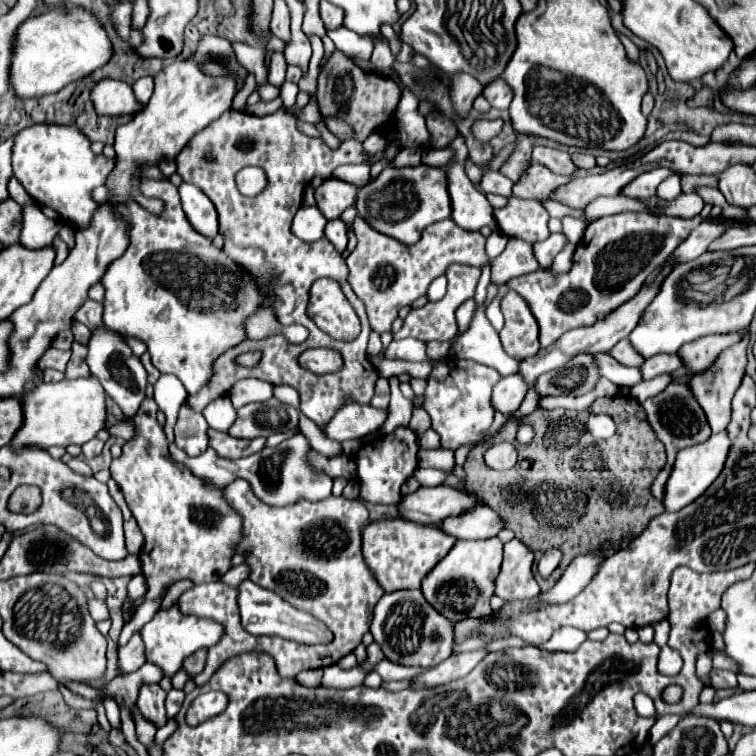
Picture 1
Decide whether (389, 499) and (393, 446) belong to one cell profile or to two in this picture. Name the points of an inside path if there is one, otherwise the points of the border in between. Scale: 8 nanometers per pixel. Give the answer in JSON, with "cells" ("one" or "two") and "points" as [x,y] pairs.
{"cells":"one","points":[[375,483]]}

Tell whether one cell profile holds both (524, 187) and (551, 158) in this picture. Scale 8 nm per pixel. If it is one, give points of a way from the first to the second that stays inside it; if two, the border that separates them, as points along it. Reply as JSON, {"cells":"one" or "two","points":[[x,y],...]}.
{"cells":"two","points":[[533,164],[543,164],[554,174],[558,173],[559,175],[572,175],[578,168]]}

